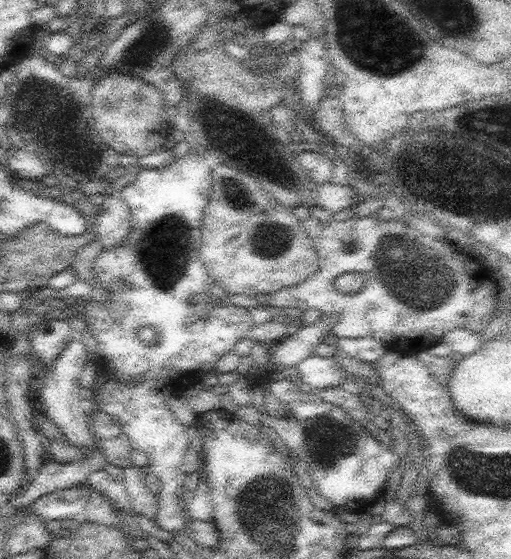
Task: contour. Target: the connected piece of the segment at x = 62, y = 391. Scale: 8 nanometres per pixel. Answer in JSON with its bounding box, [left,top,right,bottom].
[40,336,95,454]

